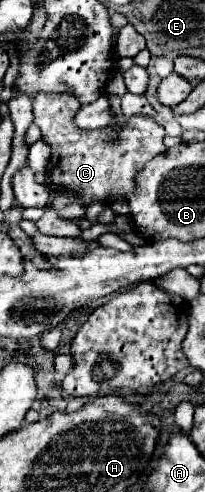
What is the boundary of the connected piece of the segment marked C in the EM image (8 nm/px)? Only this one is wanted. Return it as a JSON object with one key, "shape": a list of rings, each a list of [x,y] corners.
{"shape":[[[39,93],[33,97],[35,123],[41,127],[43,139],[53,149],[47,165],[49,179],[57,191],[81,195],[85,199],[85,205],[89,205],[93,197],[105,203],[115,195],[131,195],[135,191],[133,179],[141,167],[165,151],[165,129],[151,117],[133,115],[121,129],[83,131],[73,125],[79,107],[81,103],[69,93]]]}

